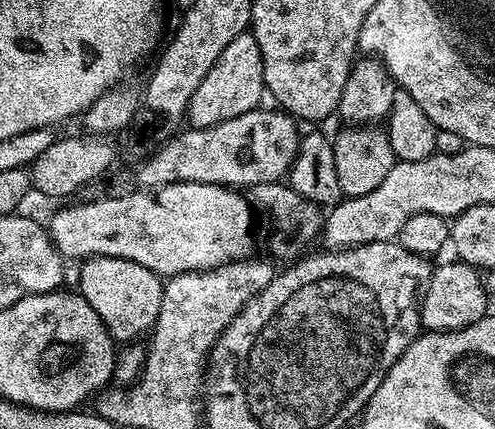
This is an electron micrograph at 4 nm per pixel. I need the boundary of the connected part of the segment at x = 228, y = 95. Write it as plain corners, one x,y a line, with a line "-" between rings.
253,31
241,32
236,38
232,38
232,42
228,42
228,46
224,46
224,54
216,58
212,70
204,74
204,82
196,86
196,94
192,94
188,109
189,127
216,126
220,122
228,122
228,118
253,112
263,103
262,96
264,97
265,92
266,83
260,46
256,42

